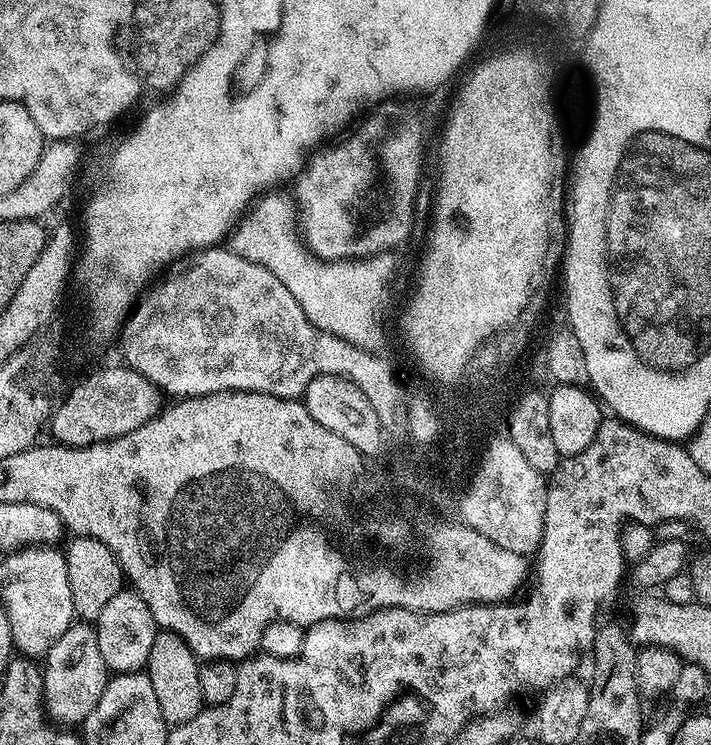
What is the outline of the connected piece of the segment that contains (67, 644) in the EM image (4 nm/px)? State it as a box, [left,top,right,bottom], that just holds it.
[42,622,110,726]

